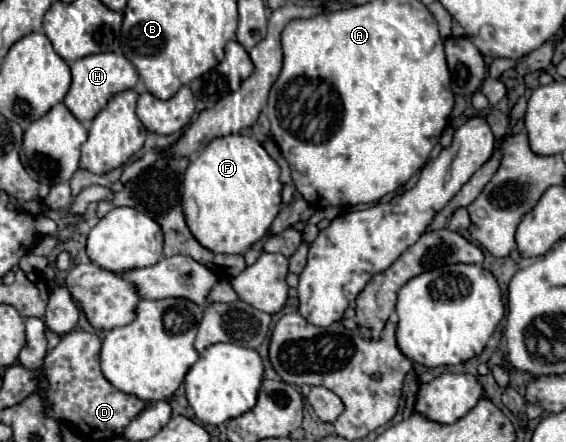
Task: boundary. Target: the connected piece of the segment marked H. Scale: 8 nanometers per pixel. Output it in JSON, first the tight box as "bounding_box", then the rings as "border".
{"bounding_box":[63,52,139,121],"border":[[[115,52],[95,53],[75,61],[71,65],[71,75],[73,81],[63,103],[79,121],[91,121],[107,105],[109,95],[133,89],[139,79],[137,69],[131,65],[131,61],[127,61],[123,55],[117,55]]]}

